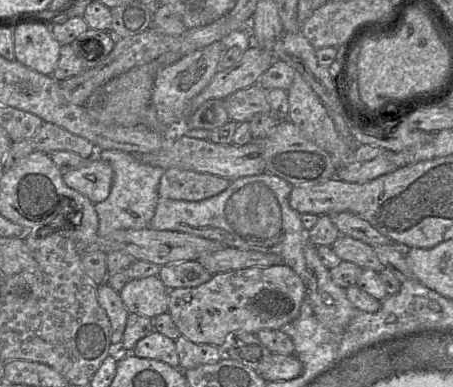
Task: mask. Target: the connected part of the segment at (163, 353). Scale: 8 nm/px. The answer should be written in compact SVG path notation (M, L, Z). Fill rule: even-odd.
M153 331L140 339L133 348L132 353L139 358L155 359L174 368L179 368L175 341L157 331Z

